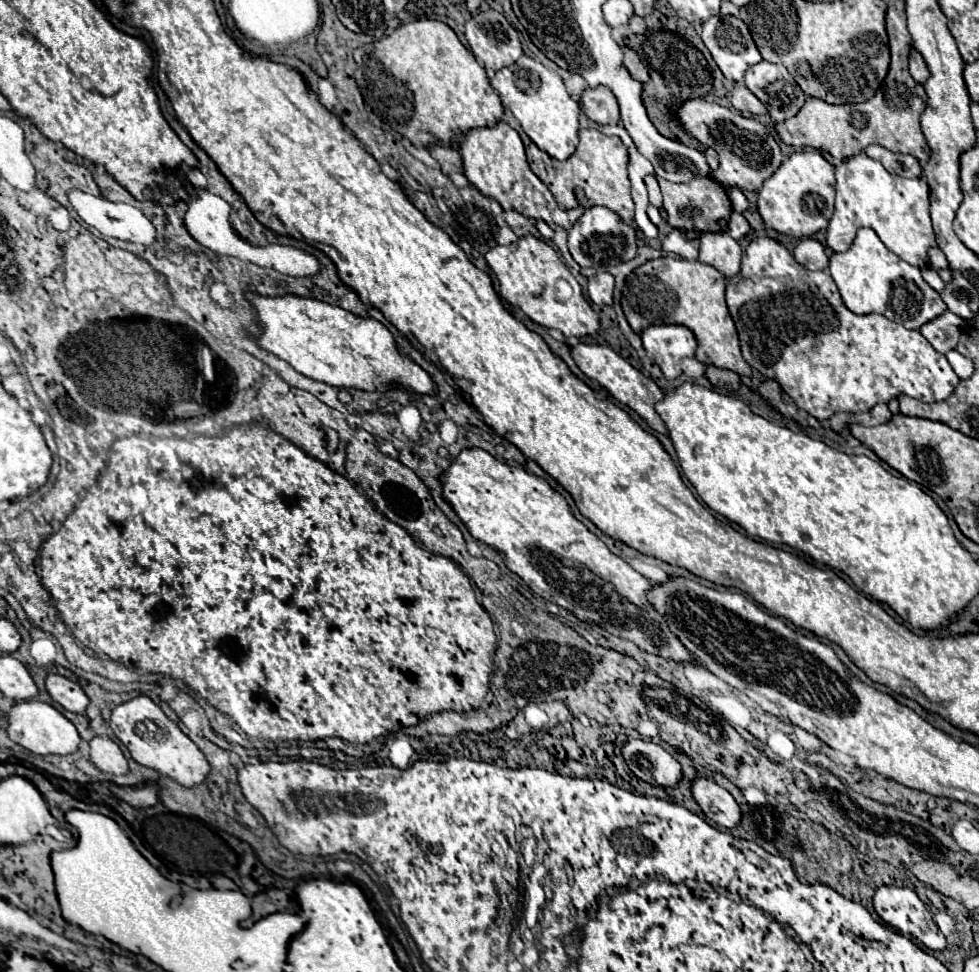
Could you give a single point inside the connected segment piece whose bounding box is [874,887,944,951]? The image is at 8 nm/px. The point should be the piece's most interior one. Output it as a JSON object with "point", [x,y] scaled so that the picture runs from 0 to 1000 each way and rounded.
{"point":[918,933]}

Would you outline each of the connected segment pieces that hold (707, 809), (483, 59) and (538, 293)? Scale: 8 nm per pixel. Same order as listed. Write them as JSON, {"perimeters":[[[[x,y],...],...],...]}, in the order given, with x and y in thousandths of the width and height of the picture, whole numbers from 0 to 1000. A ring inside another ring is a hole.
{"perimeters":[[[[719,799],[709,801],[707,818],[709,818],[711,826],[717,830],[719,838],[723,843],[727,843],[731,849],[748,853],[756,847],[758,836],[756,836],[754,826],[740,810],[731,808],[729,803],[719,801]]],[[[505,9],[494,13],[494,24],[488,24],[480,17],[474,28],[474,36],[484,59],[496,71],[509,73],[513,69],[521,69],[533,57],[527,30],[517,22],[513,13]]],[[[537,242],[519,254],[503,254],[494,262],[494,266],[509,287],[511,303],[545,332],[552,332],[558,338],[568,338],[578,347],[597,347],[611,341],[611,324],[597,308],[594,295],[574,271],[570,260],[556,248],[547,246],[545,242]],[[576,289],[584,295],[584,301],[580,306],[576,303]]]]}

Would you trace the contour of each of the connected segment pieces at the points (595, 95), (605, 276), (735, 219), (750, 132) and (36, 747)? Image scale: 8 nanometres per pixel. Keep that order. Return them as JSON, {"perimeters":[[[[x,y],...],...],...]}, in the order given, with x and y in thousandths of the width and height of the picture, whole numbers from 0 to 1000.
{"perimeters":[[[[619,90],[611,92],[599,92],[594,96],[594,114],[611,129],[629,129],[633,127],[633,116],[631,116],[631,104],[627,96]]],[[[609,281],[601,285],[601,306],[609,314],[625,314],[625,299],[627,299],[627,285],[623,281]]],[[[750,217],[748,225],[746,225],[746,231],[744,231],[744,242],[750,244],[750,246],[756,246],[756,244],[760,244],[764,240],[764,236],[766,236],[766,231],[764,231],[762,223],[758,219]]],[[[721,102],[701,104],[691,114],[691,120],[709,143],[719,147],[721,151],[727,151],[735,159],[735,172],[733,176],[729,176],[729,184],[737,190],[756,192],[760,197],[772,197],[799,168],[795,147],[784,137],[782,129],[768,120],[760,120],[754,114],[746,114],[731,106],[723,106]]],[[[22,721],[10,729],[8,758],[37,777],[51,777],[51,775],[69,777],[69,775],[78,775],[82,766],[82,756],[78,748],[57,727],[43,721]]]]}

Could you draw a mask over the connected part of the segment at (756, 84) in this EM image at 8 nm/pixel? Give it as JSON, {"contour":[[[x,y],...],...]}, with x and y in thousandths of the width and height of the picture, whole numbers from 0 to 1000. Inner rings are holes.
{"contour":[[[784,63],[766,67],[760,85],[784,110],[789,124],[807,122],[821,108],[821,96],[801,67]]]}

